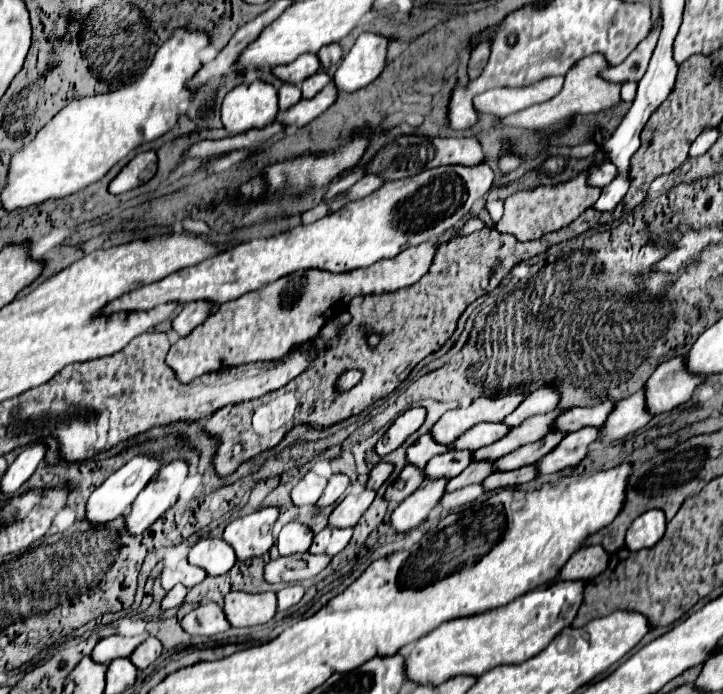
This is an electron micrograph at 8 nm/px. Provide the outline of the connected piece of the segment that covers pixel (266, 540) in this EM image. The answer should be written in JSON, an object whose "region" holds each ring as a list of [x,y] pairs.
{"region":[[[262,508],[248,516],[232,520],[222,538],[232,546],[238,560],[248,560],[252,556],[266,554],[274,544],[272,526],[278,518],[278,508]]]}

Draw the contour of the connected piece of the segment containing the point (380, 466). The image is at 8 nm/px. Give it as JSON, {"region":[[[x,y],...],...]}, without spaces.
{"region":[[[378,462],[372,470],[370,470],[370,474],[368,474],[368,480],[366,480],[366,488],[370,488],[370,490],[378,490],[380,488],[380,484],[390,476],[390,472],[392,472],[392,464],[388,464],[388,462]]]}

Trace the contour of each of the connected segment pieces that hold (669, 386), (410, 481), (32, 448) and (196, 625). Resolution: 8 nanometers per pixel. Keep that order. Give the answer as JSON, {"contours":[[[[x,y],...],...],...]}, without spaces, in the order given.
{"contours":[[[[684,356],[670,358],[662,362],[646,380],[646,410],[656,416],[690,400],[694,388],[704,380],[704,376],[690,374],[684,366]]],[[[408,464],[400,476],[388,486],[386,494],[384,494],[384,500],[396,504],[396,502],[402,502],[408,494],[412,494],[420,484],[424,482],[424,476],[422,476],[422,470],[418,470],[416,466]]],[[[34,442],[28,448],[24,448],[6,470],[2,478],[2,492],[16,492],[34,474],[44,454],[46,454],[46,444],[42,442]]],[[[200,604],[180,620],[180,626],[190,636],[214,636],[226,632],[230,622],[218,604]]]]}

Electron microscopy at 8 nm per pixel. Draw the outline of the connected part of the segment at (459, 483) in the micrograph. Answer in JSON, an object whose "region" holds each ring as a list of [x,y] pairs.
{"region":[[[474,460],[474,462],[470,462],[470,468],[462,470],[458,476],[448,480],[446,492],[454,492],[454,490],[460,490],[460,488],[470,486],[470,484],[480,484],[492,472],[494,472],[494,464],[492,462],[476,462]]]}

